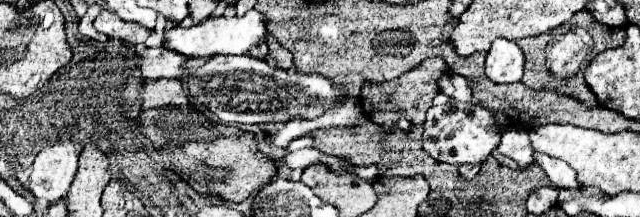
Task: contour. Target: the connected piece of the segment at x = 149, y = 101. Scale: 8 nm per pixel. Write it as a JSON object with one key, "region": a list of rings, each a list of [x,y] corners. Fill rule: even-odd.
{"region":[[[158,79],[142,87],[142,107],[168,107],[188,103],[184,85],[180,79]]]}

